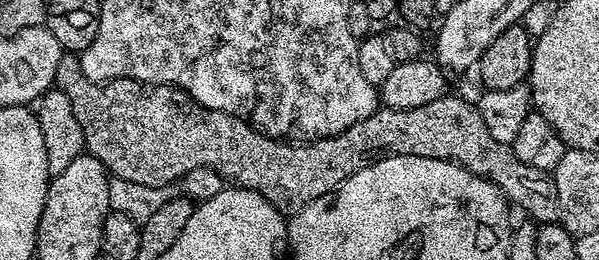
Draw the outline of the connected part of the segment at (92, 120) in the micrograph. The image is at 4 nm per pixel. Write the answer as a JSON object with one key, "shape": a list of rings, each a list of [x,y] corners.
{"shape":[[[70,52],[62,55],[60,68],[56,68],[54,86],[62,90],[72,103],[72,112],[76,112],[76,120],[80,120],[86,141],[85,149],[96,160],[100,160],[113,177],[132,180],[132,184],[172,186],[181,183],[193,169],[206,166],[235,187],[260,192],[260,196],[264,196],[264,200],[268,200],[268,204],[272,204],[284,216],[293,216],[312,204],[312,200],[331,194],[344,179],[360,172],[360,168],[368,168],[368,164],[388,156],[411,154],[466,166],[476,176],[494,182],[511,207],[518,209],[519,206],[526,213],[525,217],[535,223],[554,224],[560,216],[560,200],[556,200],[553,177],[547,171],[532,168],[532,164],[524,164],[514,149],[496,141],[488,133],[477,105],[470,103],[469,106],[462,98],[447,96],[432,100],[432,104],[424,104],[424,108],[411,110],[380,108],[372,116],[352,124],[352,128],[336,136],[315,138],[309,144],[291,144],[270,137],[261,129],[228,112],[209,110],[176,86],[149,87],[141,82],[133,82],[131,78],[113,78],[110,82],[88,80],[82,71],[81,61]]]}

